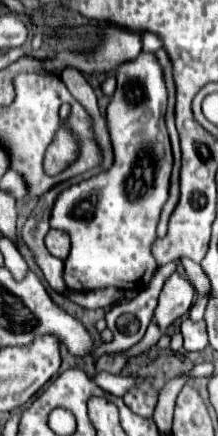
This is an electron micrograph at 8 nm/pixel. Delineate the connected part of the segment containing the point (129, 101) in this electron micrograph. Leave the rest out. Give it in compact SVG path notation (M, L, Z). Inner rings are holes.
M140 52L134 60L122 62L114 68L118 86L112 96L112 102L106 110L106 120L110 128L110 138L114 146L114 164L104 174L98 174L92 180L64 190L54 202L50 226L62 230L70 236L72 250L64 260L64 280L68 290L96 290L114 286L120 290L142 290L150 282L152 274L158 268L158 262L152 254L152 244L156 240L156 226L160 222L160 212L168 200L170 192L170 174L172 174L172 148L166 132L166 106L168 92L164 82L162 66L152 52Z

